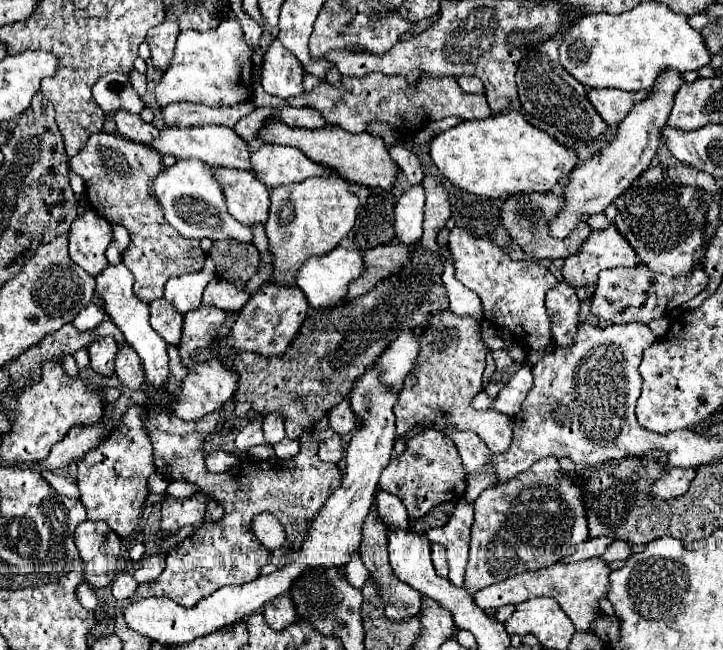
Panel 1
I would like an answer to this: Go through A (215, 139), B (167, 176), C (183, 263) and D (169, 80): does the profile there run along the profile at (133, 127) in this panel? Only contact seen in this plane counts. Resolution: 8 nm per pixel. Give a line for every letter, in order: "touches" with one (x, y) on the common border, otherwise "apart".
A: touches (155, 138)
B: apart
C: touches (133, 141)
D: apart

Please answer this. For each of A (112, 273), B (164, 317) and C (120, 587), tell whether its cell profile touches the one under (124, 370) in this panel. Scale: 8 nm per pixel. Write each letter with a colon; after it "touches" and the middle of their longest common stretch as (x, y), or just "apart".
A: touches (140, 362)
B: apart
C: apart

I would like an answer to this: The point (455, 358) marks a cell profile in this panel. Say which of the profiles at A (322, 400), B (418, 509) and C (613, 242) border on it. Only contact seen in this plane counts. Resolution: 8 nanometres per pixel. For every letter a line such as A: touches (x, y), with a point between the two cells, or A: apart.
A: touches (434, 316)
B: touches (432, 428)
C: apart

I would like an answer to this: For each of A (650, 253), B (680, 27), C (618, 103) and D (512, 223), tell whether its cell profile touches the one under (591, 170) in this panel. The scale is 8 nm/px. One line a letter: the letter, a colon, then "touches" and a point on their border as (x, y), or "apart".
A: touches (633, 182)
B: touches (662, 76)
C: touches (634, 107)
D: touches (556, 217)

